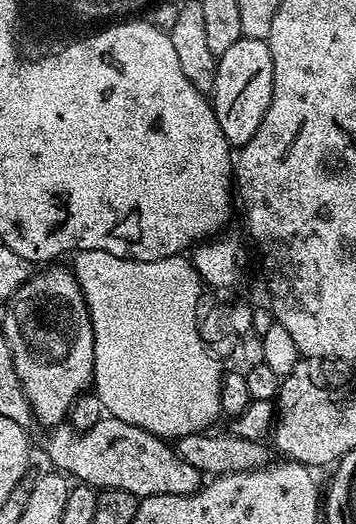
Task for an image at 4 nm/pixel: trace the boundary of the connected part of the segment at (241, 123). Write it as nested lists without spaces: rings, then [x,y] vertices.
[[[241,35],[229,49],[223,50],[223,54],[217,57],[211,93],[215,118],[219,118],[219,126],[230,146],[240,146],[255,138],[255,130],[259,130],[259,122],[263,122],[267,106],[271,106],[272,93],[273,63],[269,41]]]

